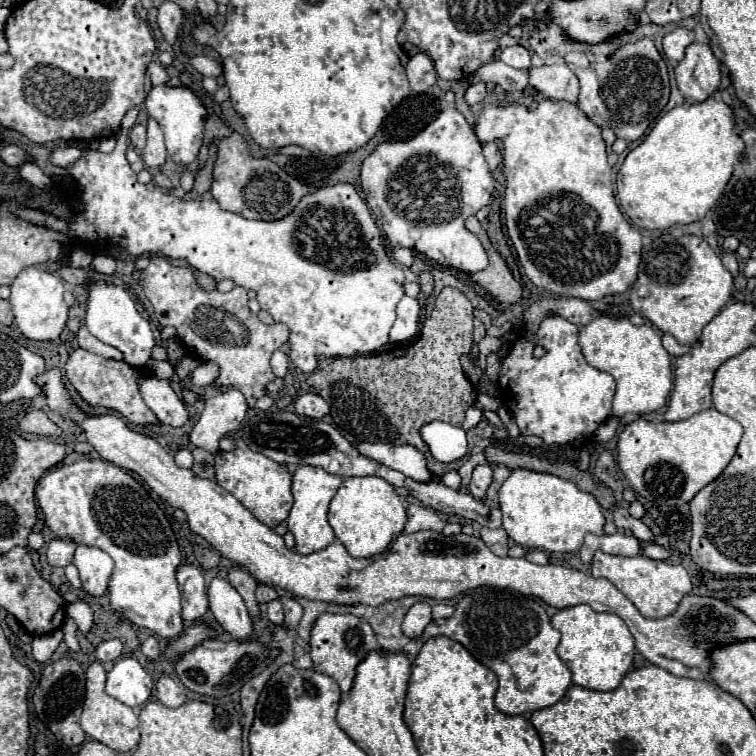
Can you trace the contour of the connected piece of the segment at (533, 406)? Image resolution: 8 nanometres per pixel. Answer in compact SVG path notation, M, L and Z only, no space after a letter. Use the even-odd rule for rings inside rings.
M546 316L540 322L538 330L530 336L518 338L516 344L512 346L512 350L508 352L508 356L502 360L500 374L498 374L502 402L512 412L512 416L524 436L538 436L548 444L584 446L592 438L594 430L610 416L616 382L608 372L596 370L584 360L584 354L578 346L578 332L580 332L580 328L572 322L568 322L566 318ZM538 344L544 346L548 350L548 354L542 358L532 358L532 350Z

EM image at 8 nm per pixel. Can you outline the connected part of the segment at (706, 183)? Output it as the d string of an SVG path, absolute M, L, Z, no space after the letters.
M708 98L706 102L700 102L696 106L676 106L666 112L644 138L644 142L630 150L624 158L616 174L616 188L622 212L630 218L634 226L644 230L660 230L672 224L690 224L704 218L704 214L724 192L732 176L734 162L742 152L744 142L738 134L734 134L732 110L722 100Z

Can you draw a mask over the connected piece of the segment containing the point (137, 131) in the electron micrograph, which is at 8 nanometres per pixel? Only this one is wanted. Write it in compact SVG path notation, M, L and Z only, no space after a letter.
M136 124L130 132L130 144L136 148L136 150L142 150L144 144L146 144L146 126L144 124Z

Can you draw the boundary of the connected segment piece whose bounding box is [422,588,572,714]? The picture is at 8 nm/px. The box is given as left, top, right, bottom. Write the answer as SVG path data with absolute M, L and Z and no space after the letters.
M498 588L472 590L460 600L452 618L432 620L422 638L440 634L466 646L478 662L498 676L496 708L504 714L532 714L548 708L556 704L572 684L568 666L556 654L560 632L552 628L546 610L536 598Z

